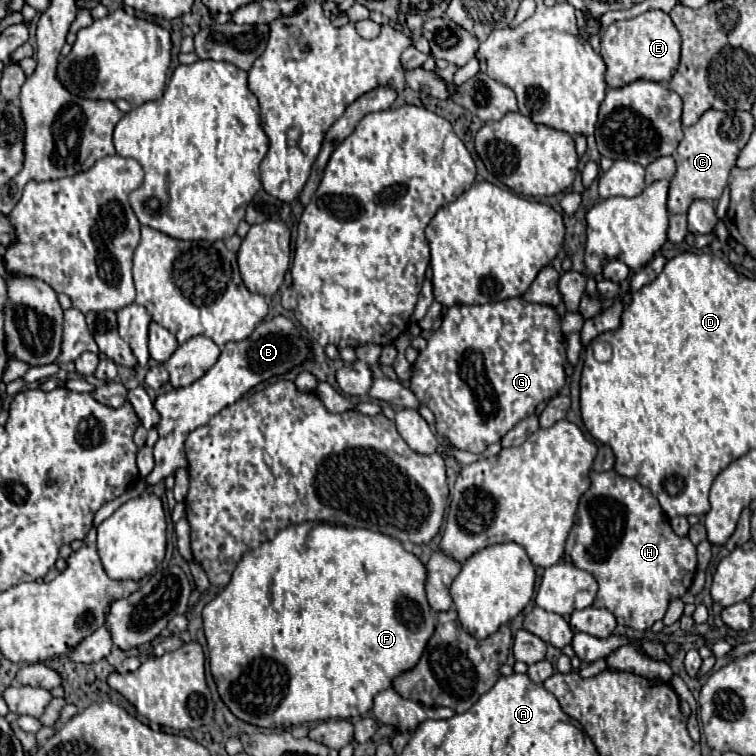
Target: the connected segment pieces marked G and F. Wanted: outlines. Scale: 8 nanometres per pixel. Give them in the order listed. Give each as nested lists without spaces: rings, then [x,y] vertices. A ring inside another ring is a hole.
[[[523,298],[483,306],[451,306],[443,324],[433,332],[427,340],[427,348],[419,352],[413,364],[411,392],[435,414],[435,426],[441,438],[449,440],[459,450],[481,454],[487,446],[501,440],[519,420],[533,414],[545,398],[553,398],[563,388],[565,364],[561,320],[555,308],[529,304]]]
[[[303,522],[295,526],[287,526],[285,530],[279,530],[273,540],[261,544],[259,548],[245,552],[239,560],[231,582],[225,586],[225,590],[215,596],[205,608],[203,608],[203,628],[209,648],[209,664],[211,674],[217,684],[221,700],[229,706],[229,710],[239,718],[255,726],[273,728],[277,724],[307,724],[317,720],[329,720],[329,718],[341,718],[349,720],[355,716],[363,716],[373,708],[373,698],[377,692],[387,690],[397,676],[403,672],[409,672],[417,666],[429,638],[435,632],[437,618],[429,606],[427,594],[425,594],[425,582],[427,582],[427,568],[425,564],[413,554],[403,548],[403,544],[397,538],[391,538],[381,532],[371,532],[365,528],[347,528],[347,526],[331,526],[321,522]]]

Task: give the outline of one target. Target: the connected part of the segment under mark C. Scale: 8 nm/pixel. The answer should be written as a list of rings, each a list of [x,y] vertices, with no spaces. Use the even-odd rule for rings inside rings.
[[[707,110],[697,124],[687,126],[683,130],[683,140],[677,148],[675,162],[677,172],[669,186],[667,208],[671,214],[687,212],[693,200],[717,200],[727,184],[729,172],[735,166],[735,160],[741,148],[747,144],[753,132],[753,116],[751,112],[721,112]]]

